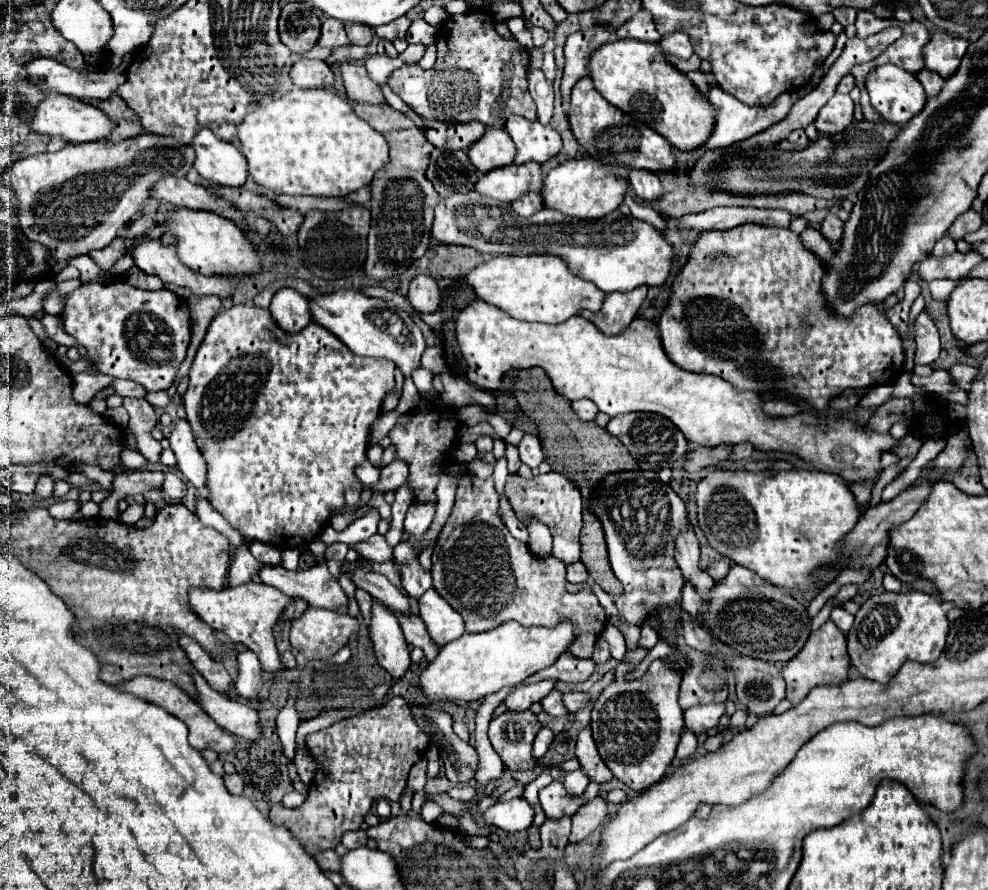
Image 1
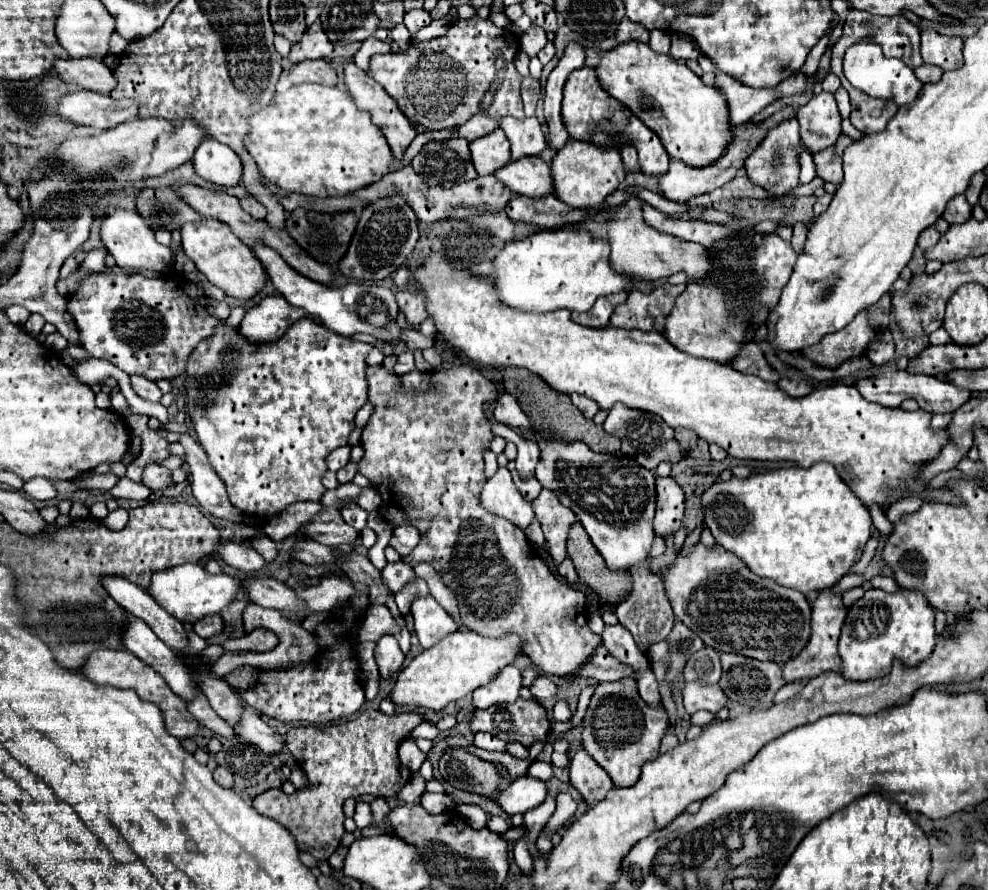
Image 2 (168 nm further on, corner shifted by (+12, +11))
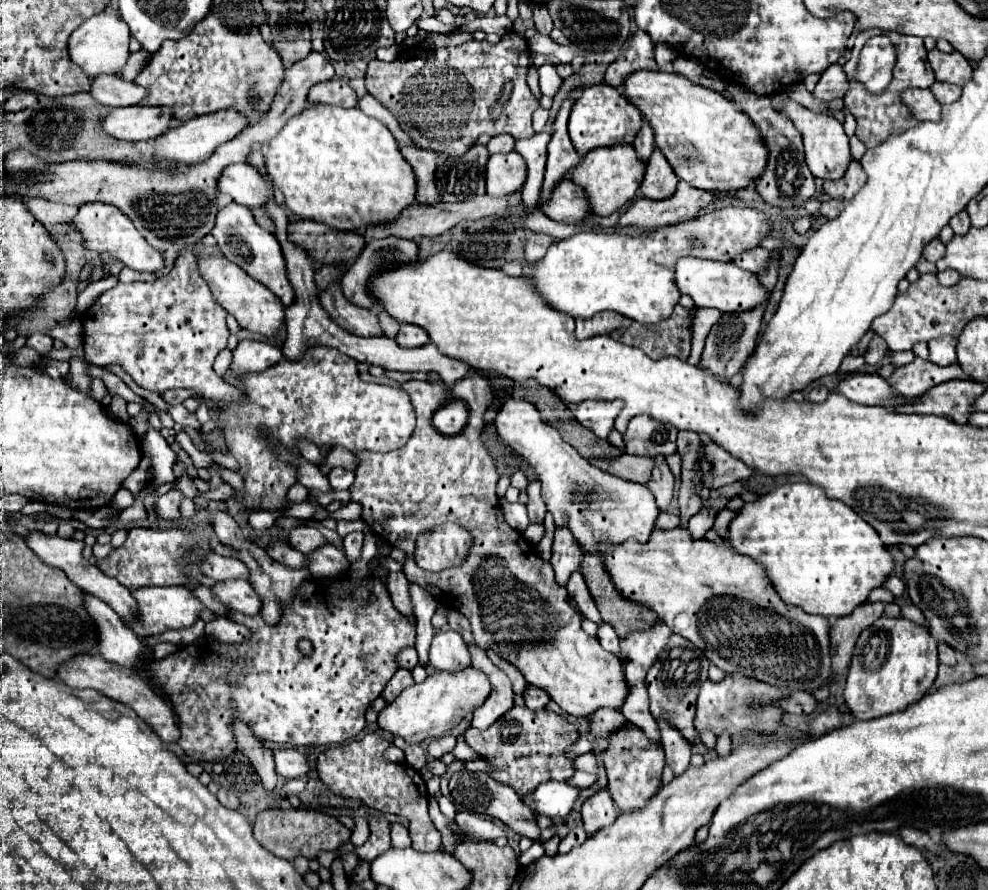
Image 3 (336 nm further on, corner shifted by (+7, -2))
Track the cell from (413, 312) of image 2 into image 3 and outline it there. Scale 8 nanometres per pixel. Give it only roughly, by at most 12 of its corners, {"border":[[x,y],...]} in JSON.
{"border":[[401,325],[397,345],[403,349],[423,347],[429,337],[417,325]]}

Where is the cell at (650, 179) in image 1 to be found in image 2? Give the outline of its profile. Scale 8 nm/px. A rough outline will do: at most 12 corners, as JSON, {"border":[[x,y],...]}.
{"border":[[624,146],[620,150],[628,172],[638,172],[636,148]]}

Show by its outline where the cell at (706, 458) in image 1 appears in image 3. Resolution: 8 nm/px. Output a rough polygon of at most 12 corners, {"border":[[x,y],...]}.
{"border":[[623,453],[589,463],[625,481],[645,483],[651,459]]}

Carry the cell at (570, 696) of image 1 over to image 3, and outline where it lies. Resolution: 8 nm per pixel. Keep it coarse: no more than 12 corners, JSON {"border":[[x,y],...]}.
{"border":[[533,685],[523,691],[529,709],[541,709],[549,703],[549,695]]}

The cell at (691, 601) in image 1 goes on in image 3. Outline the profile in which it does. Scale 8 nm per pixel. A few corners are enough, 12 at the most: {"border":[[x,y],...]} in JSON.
{"border":[[727,508],[717,514],[712,530],[723,539],[736,513]]}

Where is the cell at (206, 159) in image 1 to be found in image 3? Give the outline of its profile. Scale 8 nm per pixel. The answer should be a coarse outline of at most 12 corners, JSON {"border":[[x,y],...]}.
{"border":[[253,165],[225,169],[219,191],[245,207],[263,207],[275,185]]}

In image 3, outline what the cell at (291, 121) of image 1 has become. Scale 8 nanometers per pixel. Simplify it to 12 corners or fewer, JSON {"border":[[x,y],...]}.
{"border":[[313,105],[263,147],[301,219],[385,225],[417,177],[359,107]]}

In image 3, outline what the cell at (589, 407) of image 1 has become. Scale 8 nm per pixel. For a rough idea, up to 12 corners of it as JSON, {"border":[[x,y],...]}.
{"border":[[623,401],[567,405],[575,419],[607,439]]}

